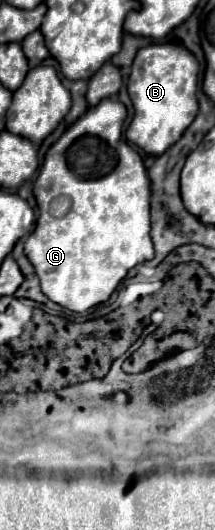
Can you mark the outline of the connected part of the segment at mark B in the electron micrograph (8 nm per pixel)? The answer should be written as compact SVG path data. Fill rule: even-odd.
M155 43L139 49L127 85L135 115L125 131L125 137L149 155L163 155L171 145L175 145L199 111L195 97L197 73L199 65L193 53L189 53L183 45Z

